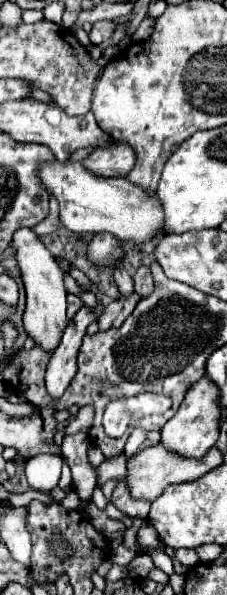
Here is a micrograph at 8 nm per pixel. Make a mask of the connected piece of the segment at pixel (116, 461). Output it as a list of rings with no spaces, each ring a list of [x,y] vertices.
[[[116,456],[112,460],[104,460],[98,468],[96,468],[96,474],[98,474],[98,484],[102,486],[104,482],[108,482],[110,478],[118,478],[122,480],[126,476],[126,456]]]

